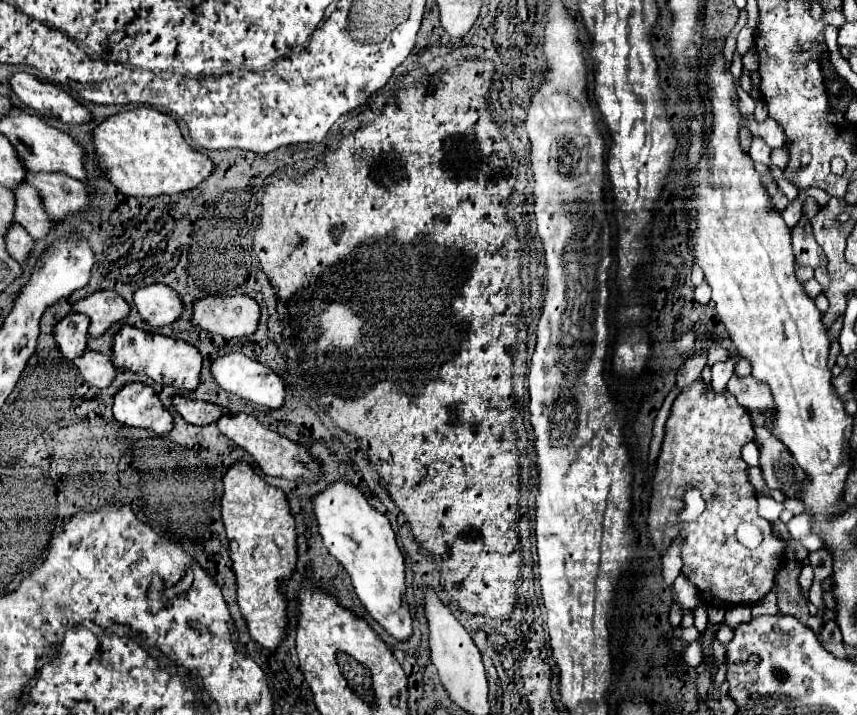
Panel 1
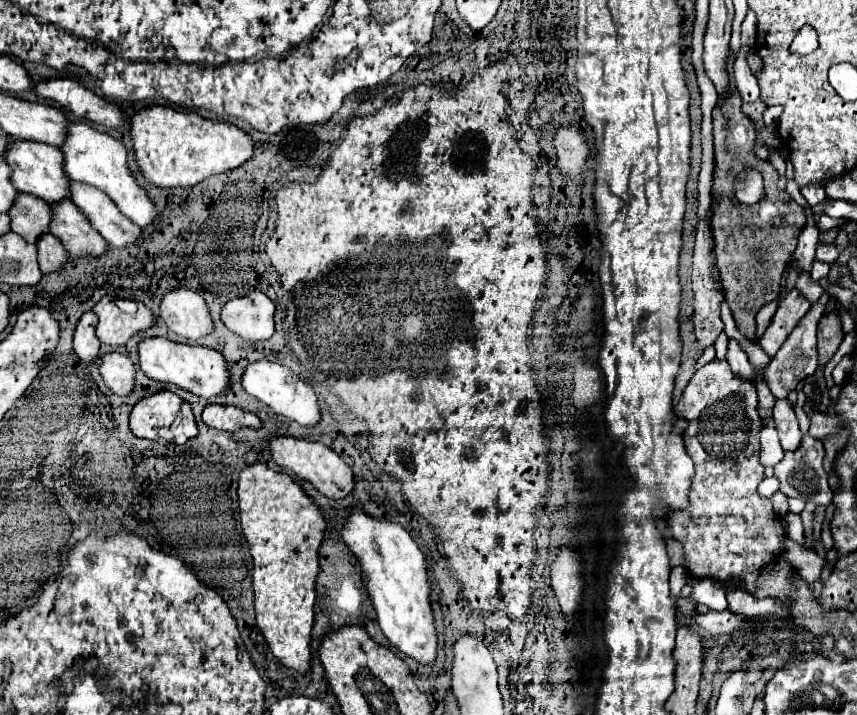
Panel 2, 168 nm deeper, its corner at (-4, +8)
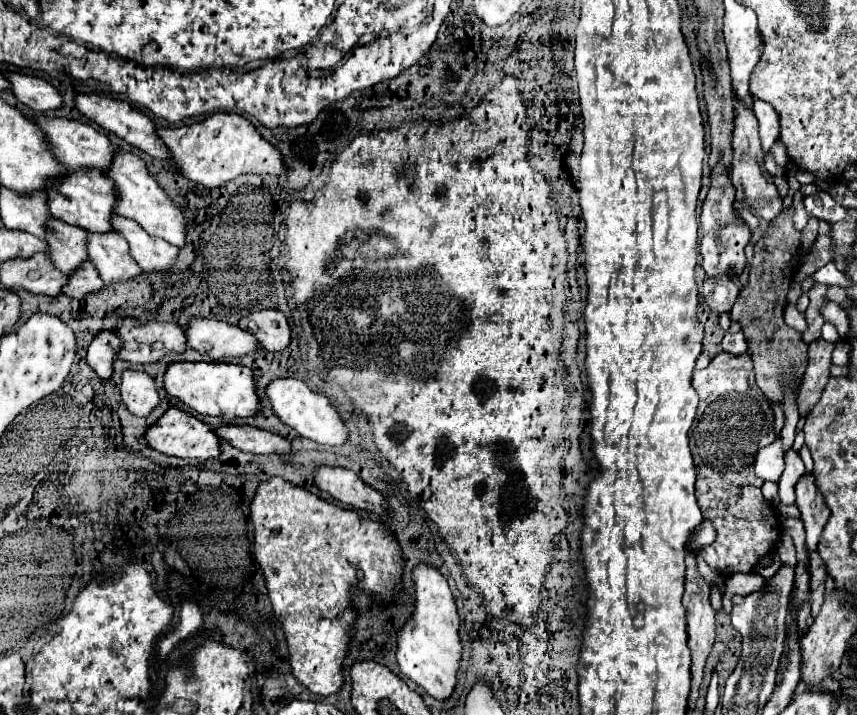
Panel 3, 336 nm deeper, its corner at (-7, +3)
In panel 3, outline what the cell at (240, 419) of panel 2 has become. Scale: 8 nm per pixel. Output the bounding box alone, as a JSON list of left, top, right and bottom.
[214,425,290,453]

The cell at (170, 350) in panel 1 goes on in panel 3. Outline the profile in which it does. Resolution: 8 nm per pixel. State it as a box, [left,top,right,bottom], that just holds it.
[164,361,258,419]

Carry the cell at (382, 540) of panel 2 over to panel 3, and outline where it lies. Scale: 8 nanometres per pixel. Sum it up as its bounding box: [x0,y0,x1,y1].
[396,563,462,699]

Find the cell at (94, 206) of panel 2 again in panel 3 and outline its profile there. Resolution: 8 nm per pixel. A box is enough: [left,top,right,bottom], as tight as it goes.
[110,215,178,271]

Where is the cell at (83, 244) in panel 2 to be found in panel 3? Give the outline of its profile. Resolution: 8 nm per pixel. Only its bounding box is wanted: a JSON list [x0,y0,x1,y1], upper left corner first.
[86,231,142,285]

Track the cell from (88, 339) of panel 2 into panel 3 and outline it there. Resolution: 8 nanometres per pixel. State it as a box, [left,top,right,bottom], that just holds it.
[86,331,120,379]

